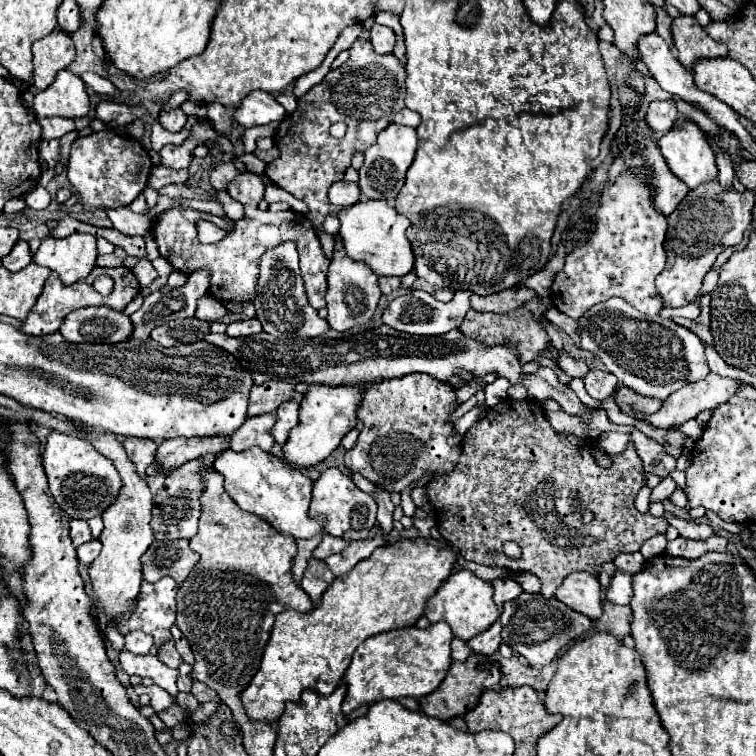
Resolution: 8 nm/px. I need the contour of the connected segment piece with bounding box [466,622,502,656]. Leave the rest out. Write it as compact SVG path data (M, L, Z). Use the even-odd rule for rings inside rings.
M494 622L486 632L482 632L482 634L478 634L478 636L470 638L466 644L468 644L468 646L472 648L472 652L476 652L476 654L492 656L492 654L498 650L500 642L502 642L500 632L502 632L500 622Z

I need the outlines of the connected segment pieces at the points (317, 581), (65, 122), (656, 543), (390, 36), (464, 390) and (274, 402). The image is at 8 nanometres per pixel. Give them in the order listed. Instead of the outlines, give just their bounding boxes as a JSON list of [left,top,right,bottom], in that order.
[[300,558,336,604],[38,118,74,140],[640,534,666,560],[370,24,396,54],[456,382,484,406],[248,380,294,416]]

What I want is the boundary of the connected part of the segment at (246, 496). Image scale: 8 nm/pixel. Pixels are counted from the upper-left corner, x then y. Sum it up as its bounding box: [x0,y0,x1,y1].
[212,446,322,538]

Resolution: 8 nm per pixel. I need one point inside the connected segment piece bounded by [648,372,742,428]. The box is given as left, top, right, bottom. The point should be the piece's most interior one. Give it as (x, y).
(707, 394)

